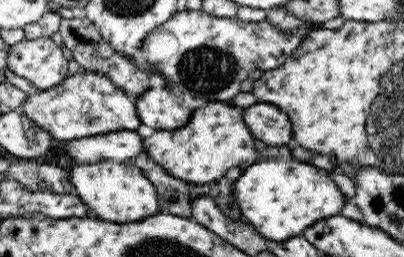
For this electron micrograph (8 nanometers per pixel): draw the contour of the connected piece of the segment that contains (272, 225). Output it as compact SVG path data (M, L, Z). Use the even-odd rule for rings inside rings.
M292 157L287 160L276 158L262 159L242 172L235 182L235 196L241 211L241 218L250 222L258 233L274 241L286 241L304 233L314 223L341 214L346 203L346 195L339 189L331 175L322 167L298 162Z

